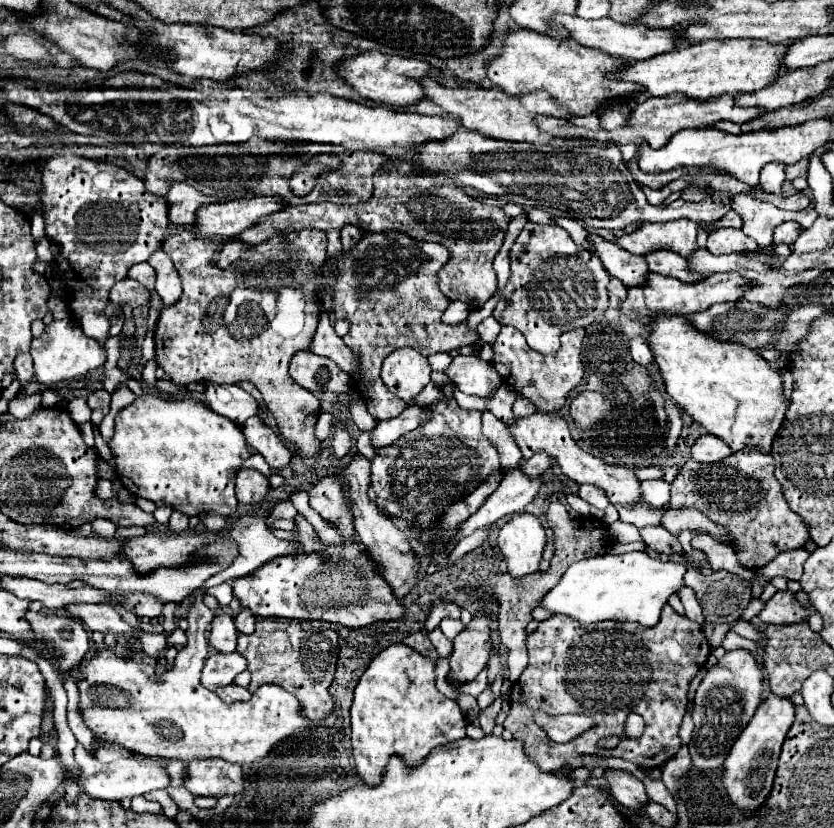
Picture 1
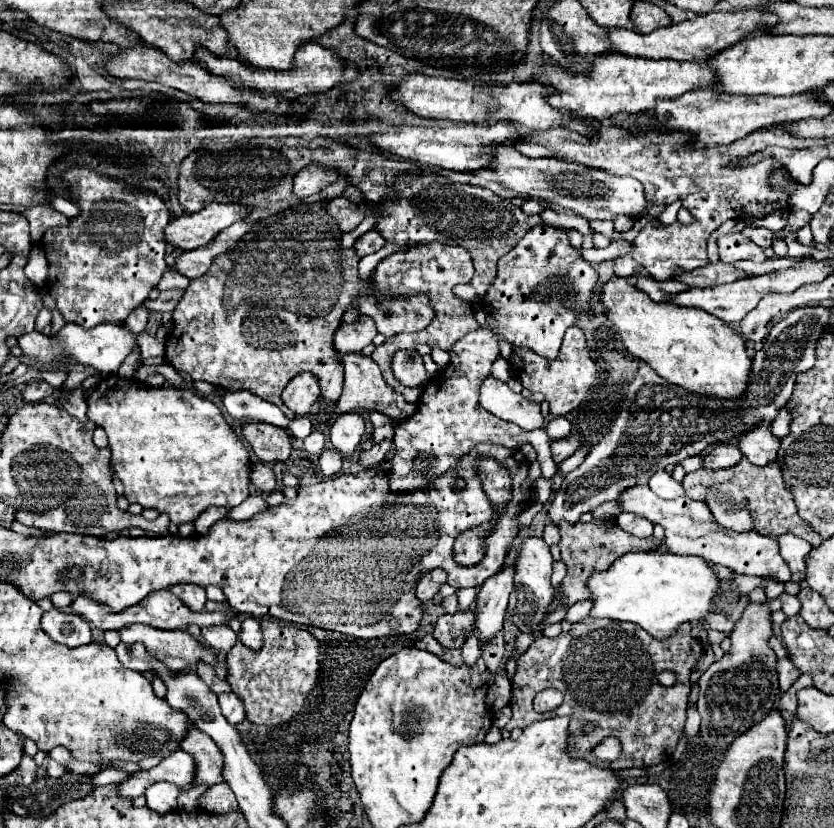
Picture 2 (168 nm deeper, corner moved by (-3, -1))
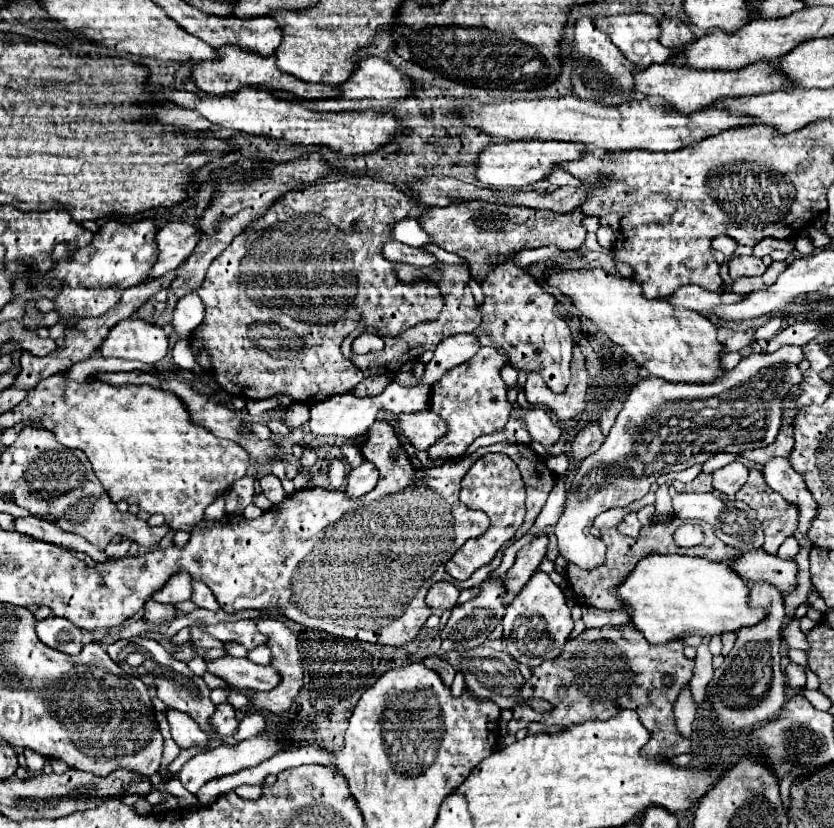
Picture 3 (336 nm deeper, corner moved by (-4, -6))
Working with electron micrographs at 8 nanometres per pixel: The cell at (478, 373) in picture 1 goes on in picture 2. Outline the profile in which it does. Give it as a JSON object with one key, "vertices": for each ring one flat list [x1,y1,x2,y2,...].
{"vertices":[[490,378,480,388,480,404,494,416,520,426,522,430,538,430,544,428,546,420,542,418,540,404,516,394,508,388,508,384]]}

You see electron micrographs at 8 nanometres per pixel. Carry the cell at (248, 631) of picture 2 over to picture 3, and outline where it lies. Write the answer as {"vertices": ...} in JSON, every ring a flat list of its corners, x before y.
{"vertices":[[257,645,255,649,249,651,247,659,253,661,253,663,257,663,257,665,269,665,269,661,271,661,271,651,269,651,267,645]]}

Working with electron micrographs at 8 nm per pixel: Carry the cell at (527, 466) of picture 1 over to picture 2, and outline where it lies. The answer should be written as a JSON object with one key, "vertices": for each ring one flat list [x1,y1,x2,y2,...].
{"vertices":[[572,432,568,438,554,440,554,442,552,442,552,456,554,456,554,462,556,462,556,464,564,462,564,460,570,458,580,446,582,446,582,436,576,434,576,432]]}

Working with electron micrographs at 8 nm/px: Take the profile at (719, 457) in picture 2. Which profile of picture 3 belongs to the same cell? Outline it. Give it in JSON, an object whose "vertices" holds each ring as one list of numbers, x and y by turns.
{"vertices":[[733,461,717,471,713,471,713,487,727,493,735,495,747,481,747,467,739,461]]}

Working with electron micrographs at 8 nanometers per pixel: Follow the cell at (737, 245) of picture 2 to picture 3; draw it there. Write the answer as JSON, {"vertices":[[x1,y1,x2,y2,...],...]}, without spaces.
{"vertices":[[731,255,731,259,727,261,727,267,729,267,729,275,731,279,737,279,741,275,761,275,767,267,765,263,755,257,755,255]]}

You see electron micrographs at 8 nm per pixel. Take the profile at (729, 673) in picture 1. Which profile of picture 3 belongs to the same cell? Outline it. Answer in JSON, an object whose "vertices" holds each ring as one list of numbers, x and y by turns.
{"vertices":[[755,583,749,591,753,609,767,609,767,617,759,625,739,629,735,647,725,657,723,665,715,669,707,685,707,699,717,723,729,731,751,731,757,725,773,719,785,701,785,673,781,669,781,625,785,619,783,595,769,583]]}

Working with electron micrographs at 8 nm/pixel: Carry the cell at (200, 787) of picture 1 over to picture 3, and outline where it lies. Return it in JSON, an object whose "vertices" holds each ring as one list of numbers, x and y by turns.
{"vertices":[[169,709,167,711,167,721,171,725,171,735,173,741,181,747,181,749,189,749,189,747,199,747,199,749,207,749,209,747,209,735,203,733,199,729,199,725,181,711]]}

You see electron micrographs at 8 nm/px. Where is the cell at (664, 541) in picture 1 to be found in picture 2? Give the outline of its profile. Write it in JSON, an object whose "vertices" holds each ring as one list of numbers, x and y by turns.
{"vertices":[[624,512,624,514,620,514,616,518,616,522,618,522,620,528,624,528,626,532,630,532,630,534,634,534,638,538,650,538,652,536,652,524,646,518,638,516,638,514]]}

